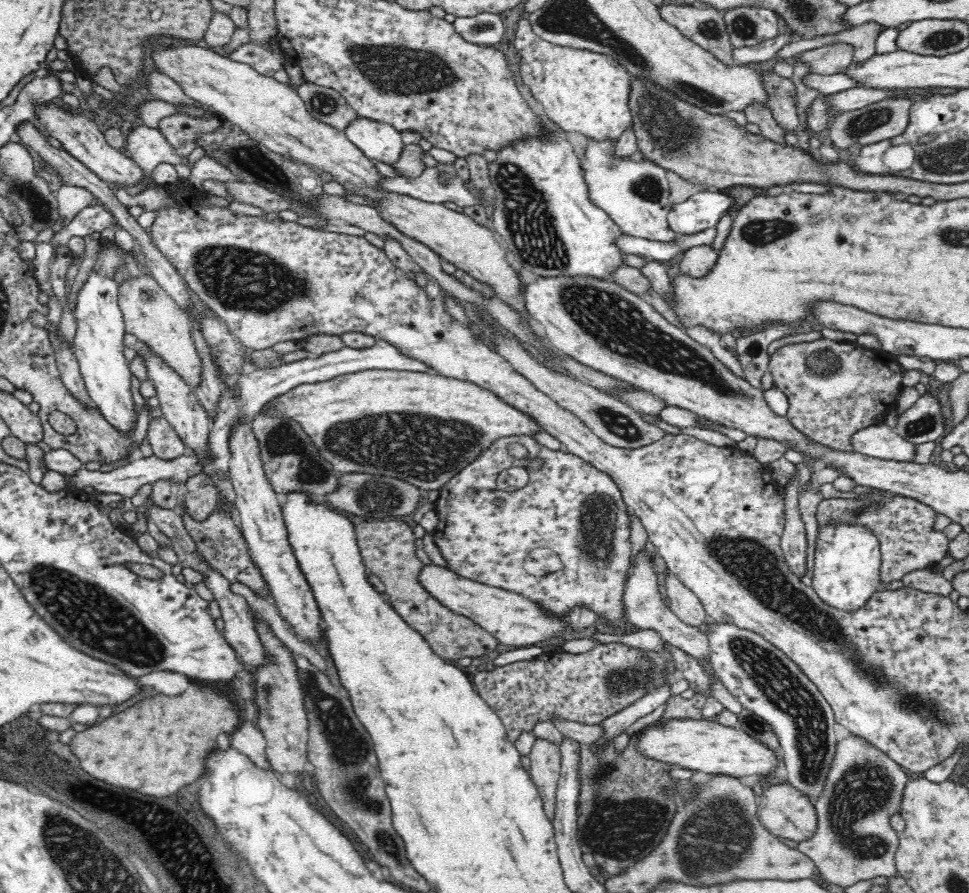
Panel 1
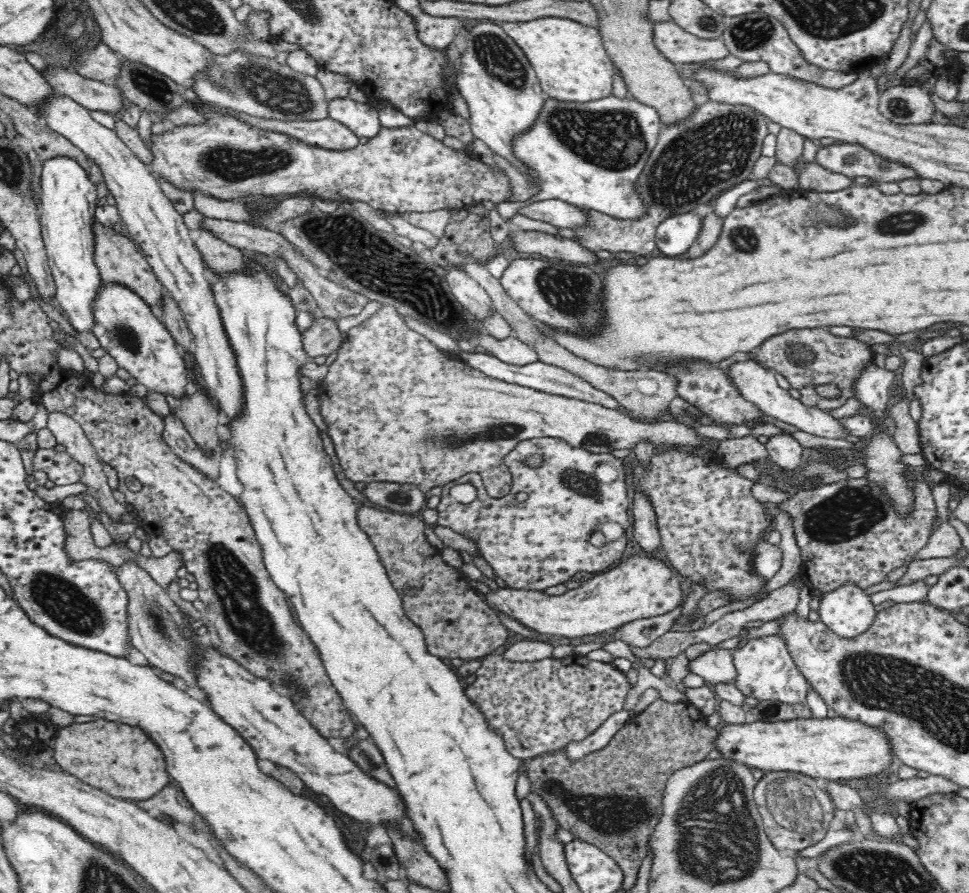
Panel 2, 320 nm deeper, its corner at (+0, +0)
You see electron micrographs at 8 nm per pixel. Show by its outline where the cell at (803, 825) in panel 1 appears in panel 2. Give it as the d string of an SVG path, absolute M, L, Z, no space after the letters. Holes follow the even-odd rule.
M769 770L756 782L753 799L763 820L764 831L774 848L778 850L794 850L798 852L820 842L828 830L846 828L846 809L835 808L831 795L827 791L826 778L812 778L802 772L786 770Z

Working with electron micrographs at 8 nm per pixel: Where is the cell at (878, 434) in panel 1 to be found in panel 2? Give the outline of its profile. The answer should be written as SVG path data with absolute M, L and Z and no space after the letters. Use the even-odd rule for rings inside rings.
M750 358L746 361L735 361L726 370L730 383L738 389L741 396L747 402L754 404L759 410L767 416L776 418L784 423L784 425L792 425L800 429L800 431L807 432L814 436L822 438L843 439L849 434L841 426L841 423L836 418L833 418L827 412L808 407L804 405L801 400L792 398L786 389L782 389L776 382L774 377L775 371L772 369L762 367L756 360Z

